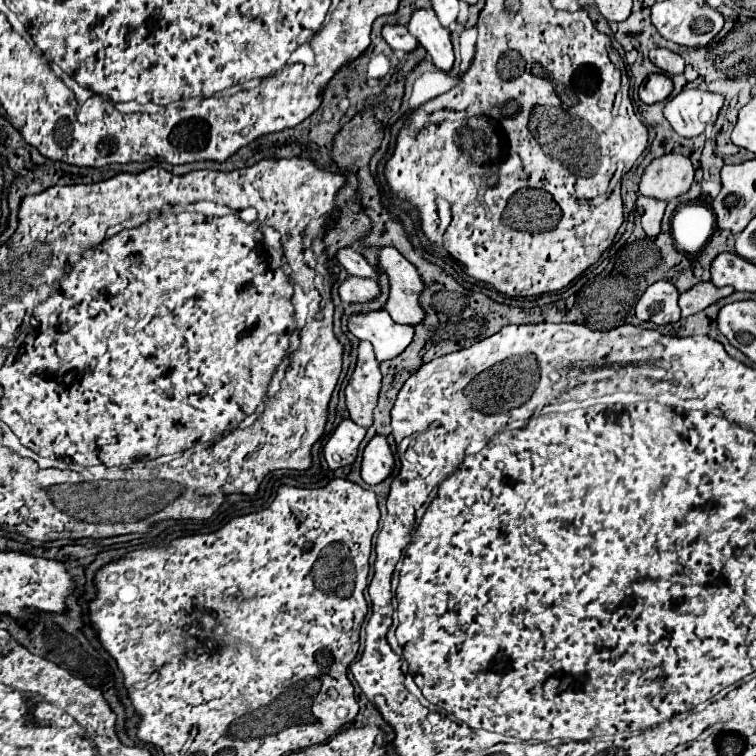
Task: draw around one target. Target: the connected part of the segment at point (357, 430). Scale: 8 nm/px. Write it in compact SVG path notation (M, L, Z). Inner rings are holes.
M344 420L324 446L324 458L332 470L350 466L358 456L358 446L366 436L366 428L356 426L352 420Z

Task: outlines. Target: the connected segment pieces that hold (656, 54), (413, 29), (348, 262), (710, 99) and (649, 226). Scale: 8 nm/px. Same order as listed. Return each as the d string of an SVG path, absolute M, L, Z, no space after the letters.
M654 48L650 52L650 60L656 68L660 68L660 72L672 76L672 74L680 74L684 72L684 60L682 56L666 50L666 48Z
M416 10L408 24L408 32L420 42L420 46L428 52L434 66L450 72L454 66L454 52L450 42L450 30L446 30L434 10Z
M352 248L340 250L336 260L338 260L338 264L340 264L342 268L346 268L352 276L362 276L362 278L378 278L378 276L380 276L378 266L366 262L366 258L364 258L360 252L352 250Z
M682 90L666 102L664 116L682 138L700 136L708 124L714 124L724 106L724 96L704 90Z
M640 196L636 206L638 206L638 212L640 212L640 220L642 220L644 232L648 236L658 236L660 224L662 224L662 216L664 216L664 210L666 210L666 202L664 200L656 200L656 198Z

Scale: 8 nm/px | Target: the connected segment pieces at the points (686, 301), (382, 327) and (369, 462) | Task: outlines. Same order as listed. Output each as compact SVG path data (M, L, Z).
M702 282L696 284L694 288L690 288L690 292L680 294L680 308L682 308L682 316L692 316L696 312L702 312L704 308L712 306L714 302L730 296L734 290L730 286L726 288L716 288L712 286L712 282Z
M386 310L352 316L348 330L358 340L368 340L374 346L378 362L396 358L414 340L414 328L396 324Z
M374 436L364 450L362 480L370 486L376 486L384 482L392 470L394 470L394 456L386 438Z

